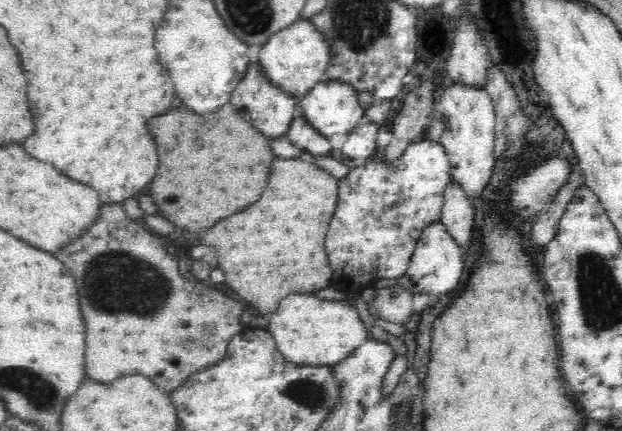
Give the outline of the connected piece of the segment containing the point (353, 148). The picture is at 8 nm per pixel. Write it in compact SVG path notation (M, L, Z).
M370 123L366 126L358 125L347 134L341 151L346 158L357 161L370 160L376 150L376 134L379 125Z

